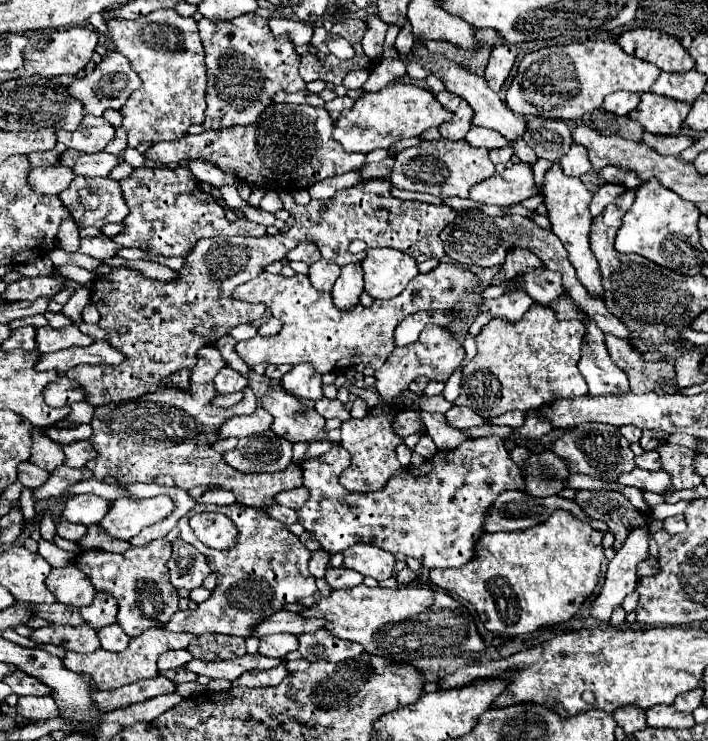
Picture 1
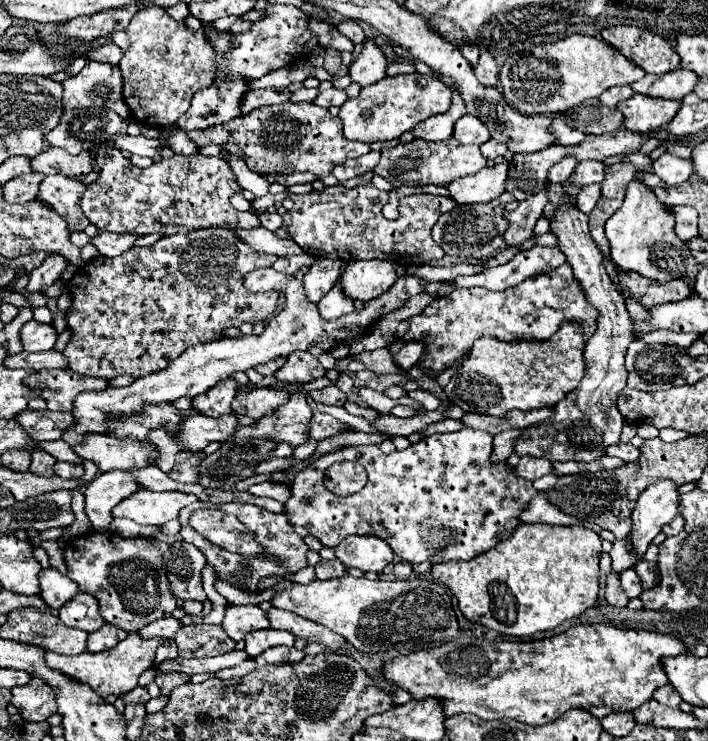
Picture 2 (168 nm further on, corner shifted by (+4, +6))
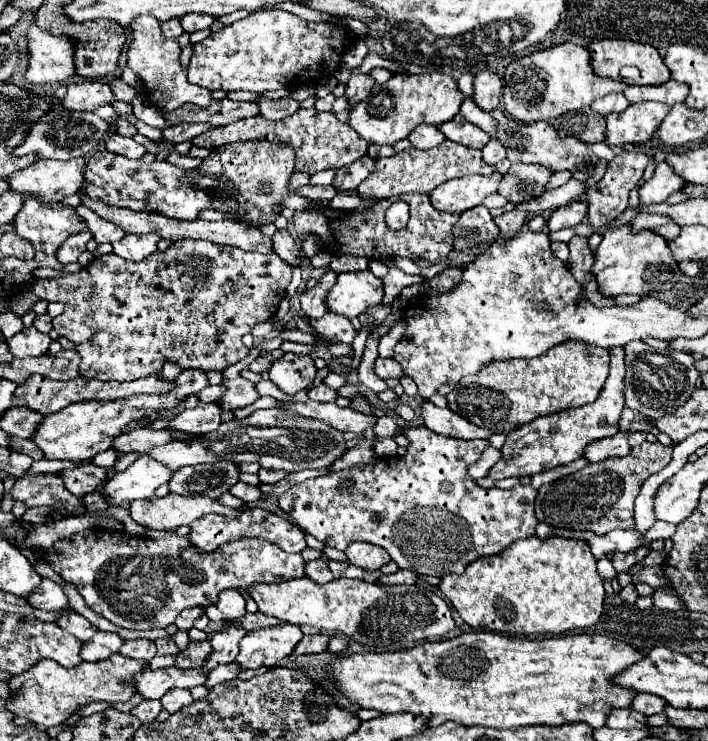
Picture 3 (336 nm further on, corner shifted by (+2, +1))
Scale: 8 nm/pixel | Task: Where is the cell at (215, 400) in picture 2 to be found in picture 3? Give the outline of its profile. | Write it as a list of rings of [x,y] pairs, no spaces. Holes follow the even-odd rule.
[[[215,403],[199,405],[195,409],[187,409],[181,415],[177,415],[175,419],[171,419],[165,429],[187,433],[187,435],[203,435],[203,433],[215,431],[219,427],[219,423],[221,423],[219,413],[221,413],[221,409]]]

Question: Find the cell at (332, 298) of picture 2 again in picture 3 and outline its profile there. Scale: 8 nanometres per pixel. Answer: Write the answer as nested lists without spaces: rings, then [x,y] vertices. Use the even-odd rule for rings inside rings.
[[[325,313],[321,319],[311,321],[311,327],[327,343],[351,345],[357,335],[357,331],[353,329],[353,325],[347,317],[335,317],[333,313]]]

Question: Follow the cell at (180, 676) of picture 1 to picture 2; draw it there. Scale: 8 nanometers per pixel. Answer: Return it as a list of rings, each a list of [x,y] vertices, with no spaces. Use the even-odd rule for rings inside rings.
[[[157,670],[155,682],[157,682],[157,686],[161,688],[161,694],[169,696],[169,692],[171,692],[175,686],[189,682],[189,676],[185,676],[183,672],[165,672],[165,674],[161,674],[161,670]]]

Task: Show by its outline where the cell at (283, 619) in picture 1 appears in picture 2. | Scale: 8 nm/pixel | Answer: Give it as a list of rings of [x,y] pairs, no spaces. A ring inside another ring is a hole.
[[[229,606],[225,612],[223,628],[235,642],[239,642],[253,630],[269,628],[269,618],[259,606]]]

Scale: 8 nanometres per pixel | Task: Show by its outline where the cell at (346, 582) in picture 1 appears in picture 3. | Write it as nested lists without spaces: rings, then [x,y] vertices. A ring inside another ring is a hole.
[[[323,559],[305,563],[305,577],[313,579],[315,583],[329,583],[329,581],[335,579],[335,575],[329,571],[329,567],[327,567],[327,563]]]

